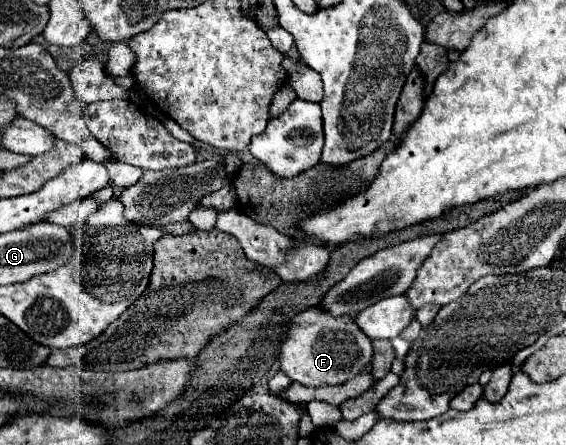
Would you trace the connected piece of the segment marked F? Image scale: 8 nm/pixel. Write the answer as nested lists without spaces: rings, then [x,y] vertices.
[[[320,306],[296,314],[280,348],[280,370],[304,386],[336,386],[364,372],[372,362],[372,340],[358,330],[354,318],[356,312],[334,318]]]

